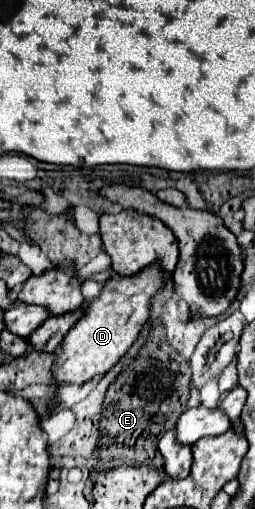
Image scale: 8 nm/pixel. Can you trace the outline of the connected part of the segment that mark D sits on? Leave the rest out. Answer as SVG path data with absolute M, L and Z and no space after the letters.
M157 266L143 270L137 276L113 276L105 282L101 294L85 306L83 316L77 324L65 334L63 350L53 362L53 378L55 386L65 384L87 384L95 376L109 372L119 358L127 352L127 348L137 340L143 324L149 318L149 304L155 292L161 290L165 274Z

